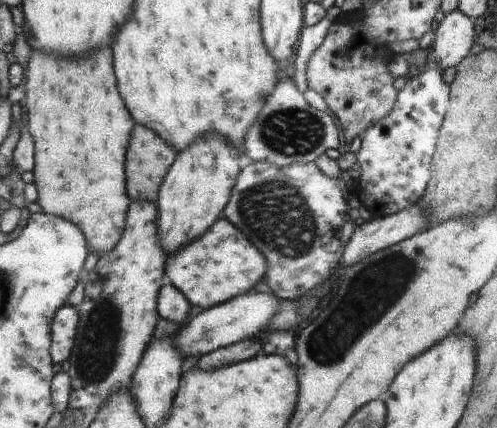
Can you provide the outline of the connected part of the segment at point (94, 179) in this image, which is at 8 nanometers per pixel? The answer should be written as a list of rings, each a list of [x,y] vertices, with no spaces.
[[[109,46],[95,50],[95,54],[85,54],[79,58],[61,58],[51,52],[34,51],[27,70],[27,106],[31,112],[31,132],[37,142],[37,186],[41,192],[41,206],[45,212],[59,214],[77,222],[79,230],[87,234],[86,242],[91,253],[109,254],[113,246],[122,241],[126,228],[125,214],[132,204],[125,194],[125,148],[129,142],[129,132],[133,128],[133,118],[127,112],[113,74],[113,54]]]

